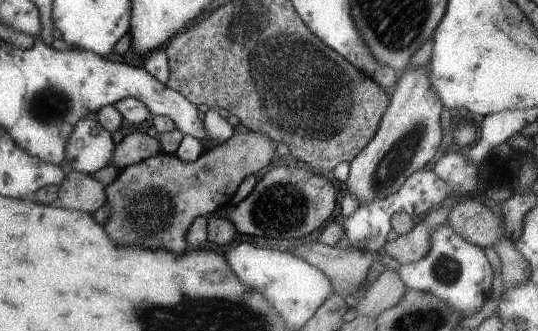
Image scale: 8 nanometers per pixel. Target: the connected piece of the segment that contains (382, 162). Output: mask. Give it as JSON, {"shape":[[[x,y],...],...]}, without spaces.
{"shape":[[[429,62],[427,65],[417,69],[410,66],[403,71],[403,74],[396,80],[396,84],[389,92],[391,102],[381,117],[374,137],[351,161],[349,176],[346,181],[347,191],[355,195],[360,205],[385,198],[400,189],[410,175],[422,170],[425,165],[428,165],[428,161],[435,159],[448,141],[447,134],[440,126],[440,113],[444,109],[444,104],[432,87],[429,78],[430,70],[431,63]]]}

